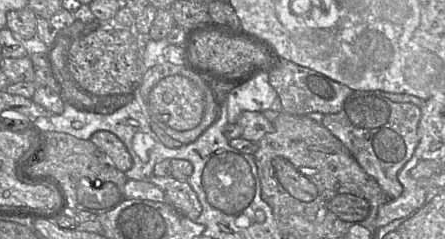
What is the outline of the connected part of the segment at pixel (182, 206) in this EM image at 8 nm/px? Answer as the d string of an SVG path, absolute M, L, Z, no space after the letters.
M152 176L150 180L158 186L165 195L165 201L172 205L177 211L191 220L196 221L202 211L202 206L197 194L188 181L181 181L173 176Z

